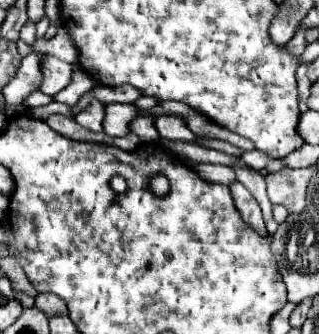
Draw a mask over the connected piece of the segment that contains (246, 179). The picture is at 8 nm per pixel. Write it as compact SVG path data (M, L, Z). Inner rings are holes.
M237 160L237 164L233 164L233 170L237 174L237 180L255 196L257 204L263 210L263 220L267 224L267 230L269 230L269 234L273 234L277 230L277 222L273 220L271 202L269 202L267 192L265 192L265 178L257 170L251 170L249 166L245 166L241 160Z

